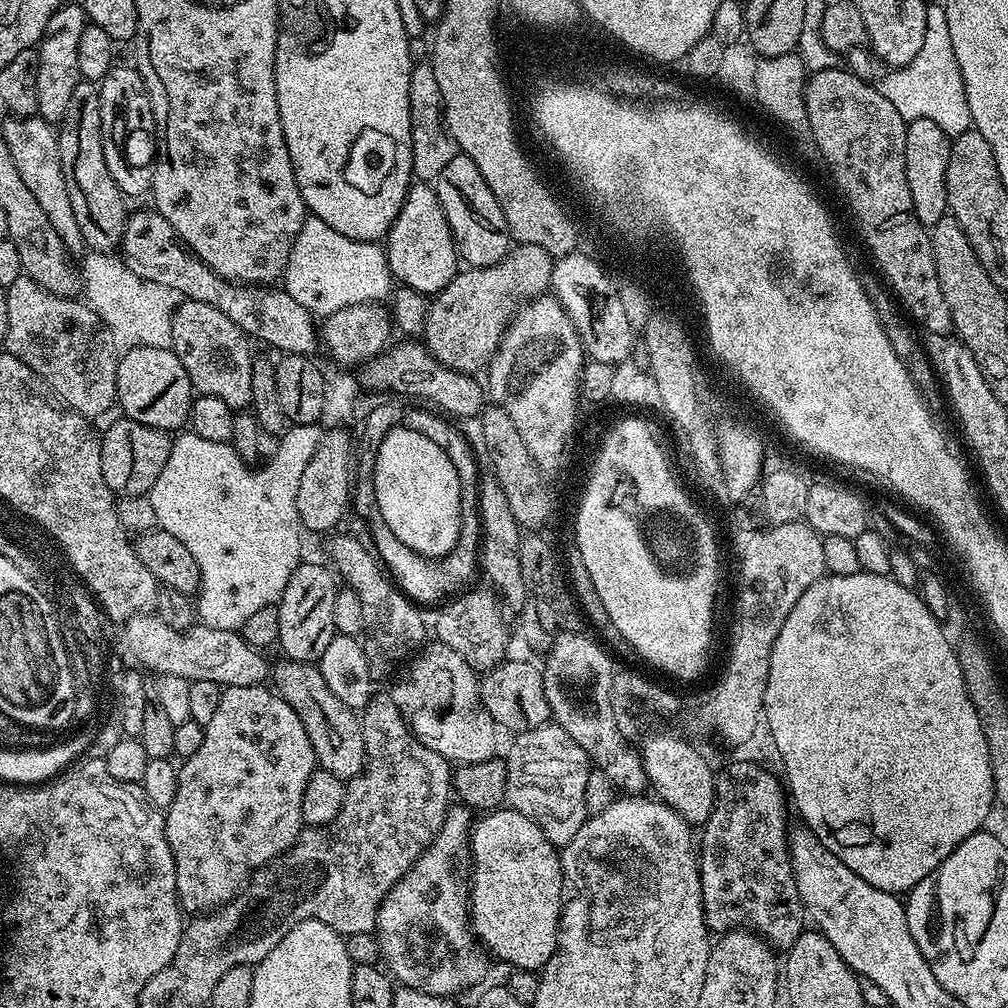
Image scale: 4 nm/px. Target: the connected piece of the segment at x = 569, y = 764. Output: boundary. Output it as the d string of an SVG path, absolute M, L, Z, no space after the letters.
M555 722L519 733L508 748L506 763L506 804L518 814L526 814L546 834L550 843L563 846L582 830L589 813L586 810L586 778L590 761L586 750Z

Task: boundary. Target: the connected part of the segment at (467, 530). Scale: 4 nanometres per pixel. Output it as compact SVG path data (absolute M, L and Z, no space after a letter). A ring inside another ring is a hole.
M364 466L354 468L350 504L370 530L375 555L379 557L383 567L391 573L400 591L409 600L420 606L432 604L435 600L444 602L463 593L471 585L468 583L472 580L472 571L474 573L477 571L480 551L480 505L472 508L472 492L464 492L460 495L460 537L458 542L454 546L454 550L450 550L448 555L439 558L420 556L414 550L402 546L402 542L398 542L398 538L394 538L390 526L386 526L386 522L378 510L378 498L374 490L372 473L367 471Z

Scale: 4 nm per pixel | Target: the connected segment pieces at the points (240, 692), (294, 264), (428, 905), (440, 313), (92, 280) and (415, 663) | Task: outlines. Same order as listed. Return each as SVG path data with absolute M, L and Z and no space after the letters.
M255 684L254 686L234 686L233 688L224 688L220 693L220 701L218 702L218 711L215 712L214 718L210 718L210 722L204 725L204 737L202 738L202 746L196 753L190 754L188 760L183 761L178 768L178 794L174 794L174 802L170 802L170 806L163 813L164 829L166 830L166 842L170 842L170 850L174 854L174 870L176 871L176 893L180 899L180 907L188 914L203 914L211 912L214 908L220 908L223 904L229 904L231 900L242 891L246 881L257 870L271 865L273 862L280 859L284 853L290 851L296 844L296 839L299 838L302 829L305 827L304 819L302 818L302 794L306 794L306 782L310 782L310 774L316 771L318 765L316 763L316 755L314 754L314 746L310 746L310 738L306 738L306 726L302 726L302 718L298 718L298 714L294 714L294 710L289 704L280 697L280 693L268 686Z
M309 215L290 250L282 287L313 317L323 318L342 310L342 306L383 301L393 291L394 277L388 268L388 253L379 243L346 238L346 234L338 234L326 222Z
M449 807L442 830L380 903L374 933L380 944L380 958L383 967L403 987L456 998L459 992L485 983L490 956L476 939L470 919L473 825L471 808Z
M516 244L494 267L469 267L457 271L455 278L435 295L429 305L426 330L422 337L425 347L436 360L456 372L479 373L478 370L485 369L487 362L496 352L504 331L517 309L529 300L543 295L551 287L555 261L555 257L542 246Z
M87 251L80 261L82 298L88 308L112 331L117 349L152 346L168 349L173 344L173 316L183 300L178 290L140 278L113 253Z
M437 640L429 641L407 661L397 678L392 692L390 691L390 698L398 706L408 728L424 746L442 754L454 764L477 764L493 759L497 755L498 729L481 702L477 673L456 650L451 650L450 646Z

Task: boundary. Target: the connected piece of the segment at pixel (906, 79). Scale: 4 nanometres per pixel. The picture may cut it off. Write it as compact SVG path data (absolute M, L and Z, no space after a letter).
M943 3L928 4L926 34L922 38L922 47L918 49L918 54L910 58L905 68L888 70L885 73L878 80L879 90L883 96L890 98L894 110L898 110L898 114L902 114L906 122L926 118L950 138L972 128L970 102L966 102L966 86L962 82L962 70L958 70L958 58L954 58L954 45L950 43L950 26L946 26Z

